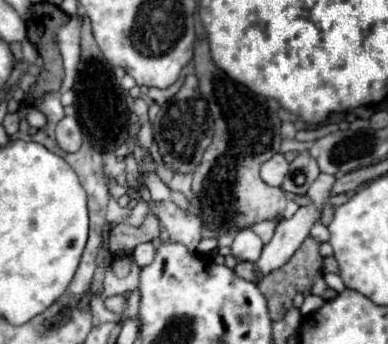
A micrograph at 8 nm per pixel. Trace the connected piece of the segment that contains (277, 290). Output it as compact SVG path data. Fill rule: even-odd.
M306 238L288 264L256 282L256 286L268 300L272 320L284 318L286 310L292 306L292 298L296 292L310 294L314 278L320 274L322 266L318 246L320 244L314 238Z

